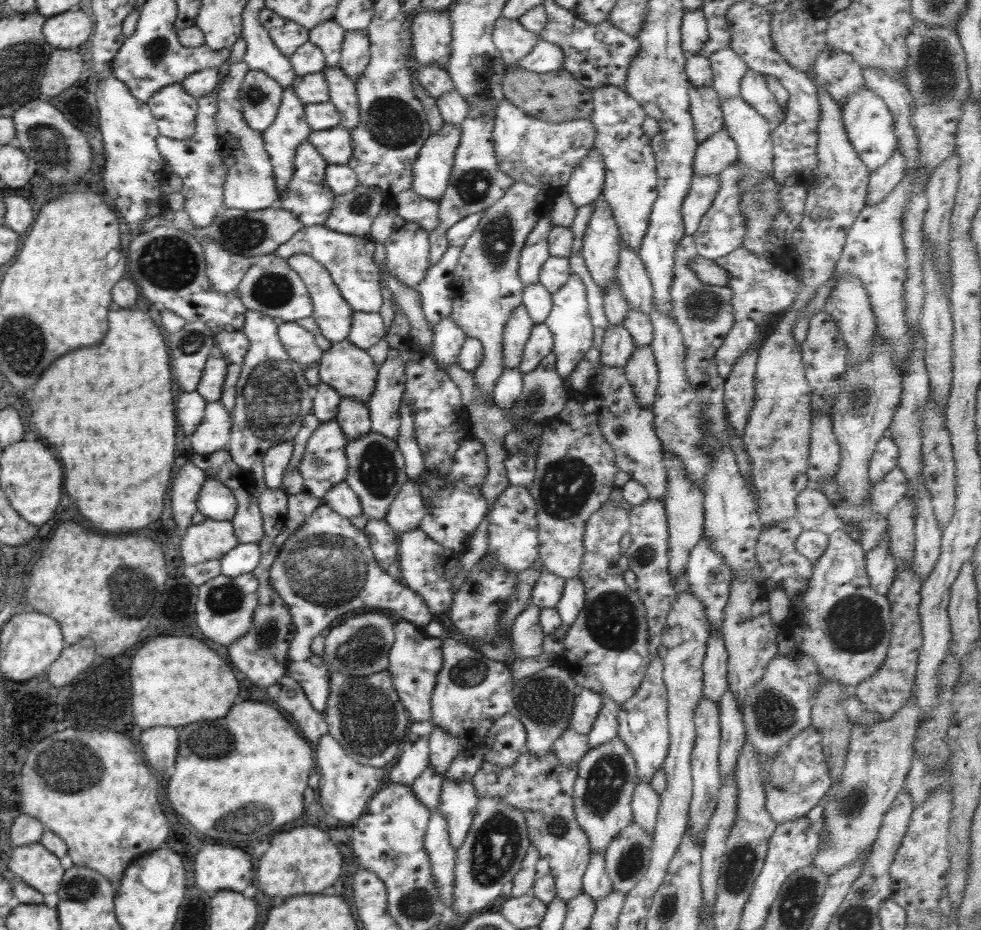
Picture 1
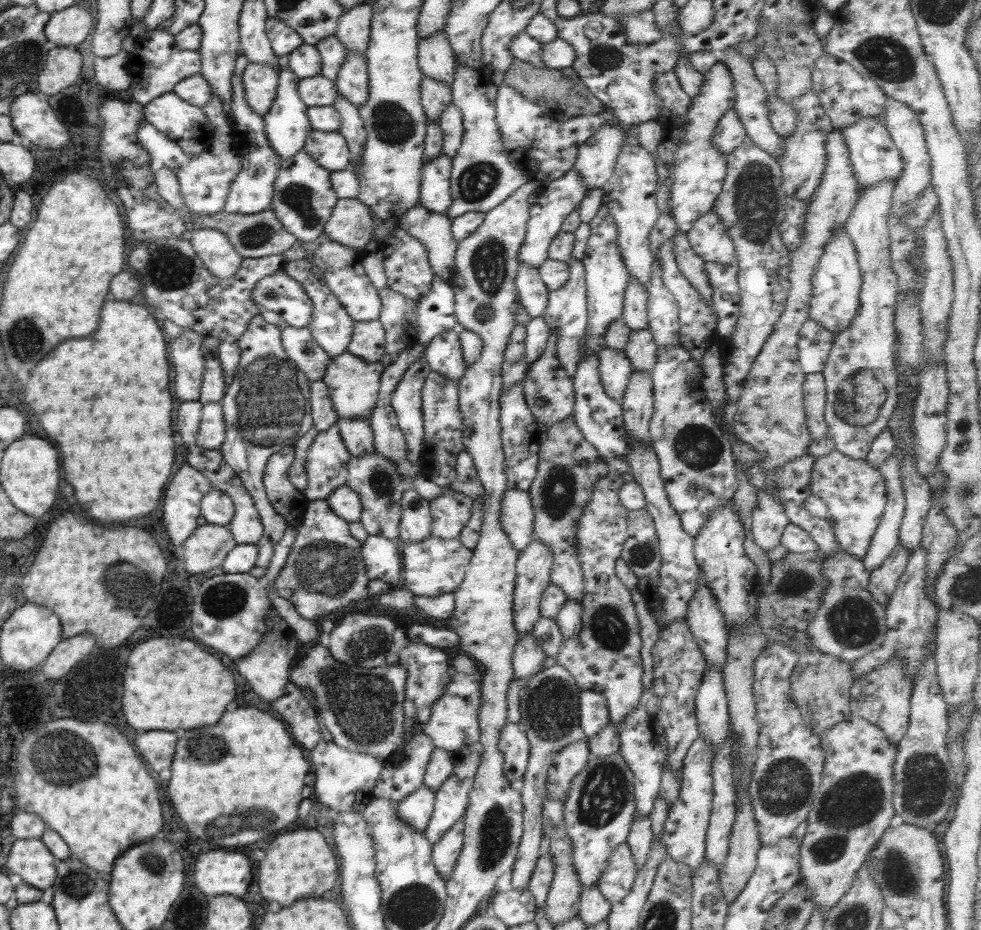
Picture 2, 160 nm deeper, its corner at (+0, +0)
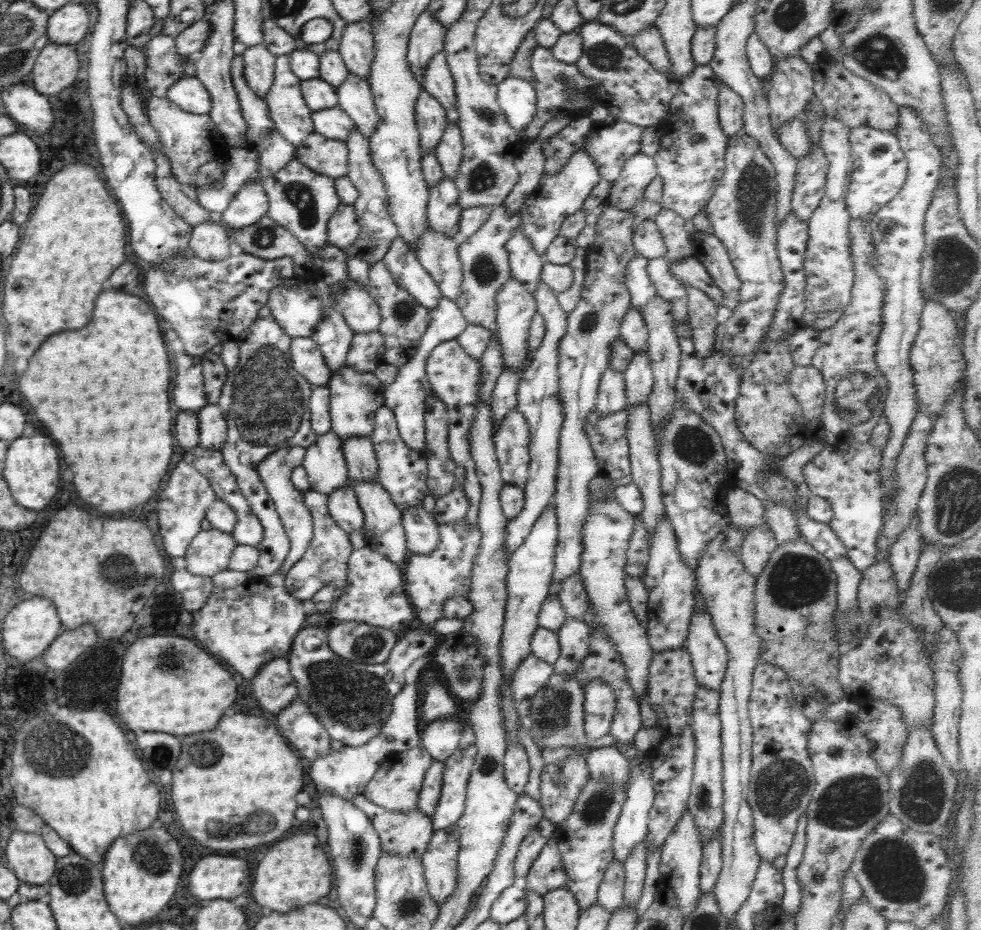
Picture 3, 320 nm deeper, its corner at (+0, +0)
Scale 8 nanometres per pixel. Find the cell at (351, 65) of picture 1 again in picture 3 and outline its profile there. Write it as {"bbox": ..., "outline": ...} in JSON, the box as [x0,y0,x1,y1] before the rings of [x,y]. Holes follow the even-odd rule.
{"bbox":[337,72,378,139],"outline":[[[349,72],[345,81],[337,87],[337,95],[337,108],[369,139],[378,126],[378,114],[374,110],[373,94],[368,81]]]}

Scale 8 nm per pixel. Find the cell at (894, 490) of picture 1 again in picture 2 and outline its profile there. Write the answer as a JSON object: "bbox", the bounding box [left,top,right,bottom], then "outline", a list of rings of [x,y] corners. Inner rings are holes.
{"bbox":[810,450,888,559],"outline":[[[832,450],[815,460],[810,476],[811,495],[818,496],[827,506],[827,520],[834,530],[839,548],[862,559],[888,504],[886,481],[882,473],[866,460],[852,460],[838,450]]]}

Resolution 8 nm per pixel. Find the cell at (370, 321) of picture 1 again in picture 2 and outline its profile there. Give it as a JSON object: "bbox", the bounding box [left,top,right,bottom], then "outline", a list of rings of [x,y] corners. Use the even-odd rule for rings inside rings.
{"bbox":[347,320,385,362],"outline":[[[379,320],[355,322],[347,351],[368,362],[378,362],[385,353],[385,328]]]}

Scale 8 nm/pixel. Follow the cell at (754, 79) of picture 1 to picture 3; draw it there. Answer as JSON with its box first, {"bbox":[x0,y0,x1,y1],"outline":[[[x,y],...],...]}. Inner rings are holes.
{"bbox":[776,117,813,161],"outline":[[[795,117],[791,122],[786,122],[779,126],[776,132],[782,146],[797,161],[802,160],[805,156],[809,156],[809,152],[813,147],[811,145],[811,136],[805,124],[798,118]]]}

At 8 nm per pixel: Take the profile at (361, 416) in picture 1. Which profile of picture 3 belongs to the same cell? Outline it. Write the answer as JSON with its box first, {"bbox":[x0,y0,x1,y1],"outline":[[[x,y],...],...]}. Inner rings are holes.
{"bbox":[342,437,378,482],"outline":[[[370,437],[344,438],[342,445],[344,459],[348,465],[349,482],[376,481],[378,475],[377,457]]]}

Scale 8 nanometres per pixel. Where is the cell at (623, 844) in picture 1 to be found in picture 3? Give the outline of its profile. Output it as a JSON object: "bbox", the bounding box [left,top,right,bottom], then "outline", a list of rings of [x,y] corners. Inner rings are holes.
{"bbox":[597,859,625,913],"outline":[[[613,859],[606,869],[597,892],[597,902],[604,910],[612,913],[623,906],[625,868],[619,860]]]}

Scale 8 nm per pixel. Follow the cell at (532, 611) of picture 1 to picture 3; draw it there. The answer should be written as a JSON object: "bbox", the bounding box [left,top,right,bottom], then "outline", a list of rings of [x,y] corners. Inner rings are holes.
{"bbox":[511,654,553,718],"outline":[[[529,654],[516,669],[511,684],[511,693],[520,716],[525,718],[531,712],[531,700],[535,694],[549,684],[553,665]]]}

